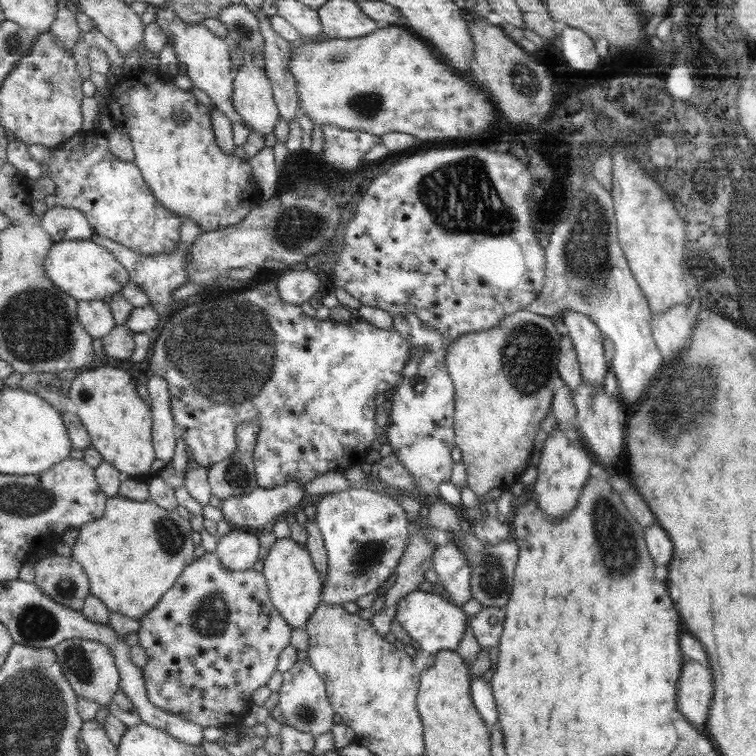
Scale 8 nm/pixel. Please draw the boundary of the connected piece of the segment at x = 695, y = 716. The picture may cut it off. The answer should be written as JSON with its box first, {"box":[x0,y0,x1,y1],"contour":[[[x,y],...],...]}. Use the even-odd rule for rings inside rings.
{"box":[676,659,711,735],"contour":[[[690,659],[687,663],[682,663],[677,679],[676,705],[682,717],[690,722],[700,735],[706,735],[703,722],[707,720],[711,692],[709,670]]]}

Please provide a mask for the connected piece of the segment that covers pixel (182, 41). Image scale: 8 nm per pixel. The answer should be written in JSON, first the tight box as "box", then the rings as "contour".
{"box":[156,6,253,132],"contour":[[[165,6],[157,7],[156,22],[161,25],[161,29],[170,36],[172,47],[177,53],[179,62],[186,68],[186,74],[190,77],[193,86],[203,90],[215,104],[233,122],[241,122],[246,128],[253,132],[252,128],[244,122],[244,116],[237,112],[234,103],[234,82],[233,68],[231,68],[231,50],[229,44],[221,35],[209,30],[203,24],[187,24],[183,19],[176,16]]]}

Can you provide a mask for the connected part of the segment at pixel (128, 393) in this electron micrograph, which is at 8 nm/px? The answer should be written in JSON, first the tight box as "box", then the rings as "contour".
{"box":[69,366,155,476],"contour":[[[102,366],[79,373],[71,382],[69,398],[72,409],[91,435],[93,446],[124,475],[147,476],[155,462],[153,411],[137,394],[137,380],[121,368]]]}

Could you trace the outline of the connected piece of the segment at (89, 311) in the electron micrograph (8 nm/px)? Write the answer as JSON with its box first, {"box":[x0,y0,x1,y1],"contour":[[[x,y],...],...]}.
{"box":[77,300,118,338],"contour":[[[81,300],[77,314],[93,338],[107,337],[118,325],[107,300]]]}

